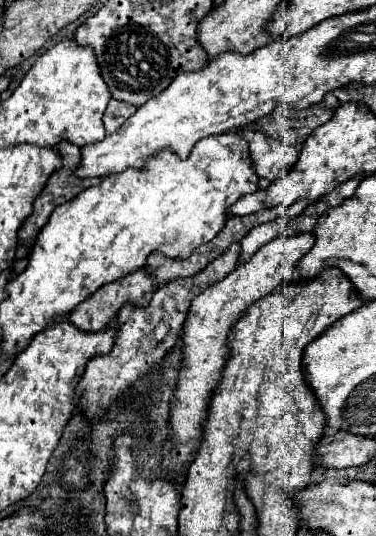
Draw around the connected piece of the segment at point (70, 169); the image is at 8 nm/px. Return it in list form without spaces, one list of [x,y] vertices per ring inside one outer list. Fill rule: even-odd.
[[[63,140],[63,142],[57,144],[57,150],[63,156],[63,166],[61,166],[61,170],[51,174],[45,188],[35,198],[33,212],[29,214],[29,218],[19,228],[19,244],[27,244],[37,236],[37,232],[47,224],[55,206],[75,198],[87,186],[99,184],[103,180],[103,176],[99,176],[99,178],[79,178],[79,176],[75,176],[75,170],[81,162],[81,152],[75,144]]]

